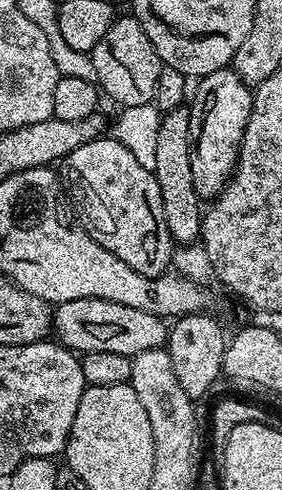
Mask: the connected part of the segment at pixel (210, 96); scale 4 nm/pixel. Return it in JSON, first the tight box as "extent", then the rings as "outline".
{"extent":[188,67,253,201],"outline":[[[231,67],[214,70],[214,74],[206,74],[195,81],[188,108],[192,143],[190,170],[194,173],[194,190],[201,201],[215,200],[236,168],[242,138],[246,134],[246,122],[252,109],[252,93],[253,89]]]}

